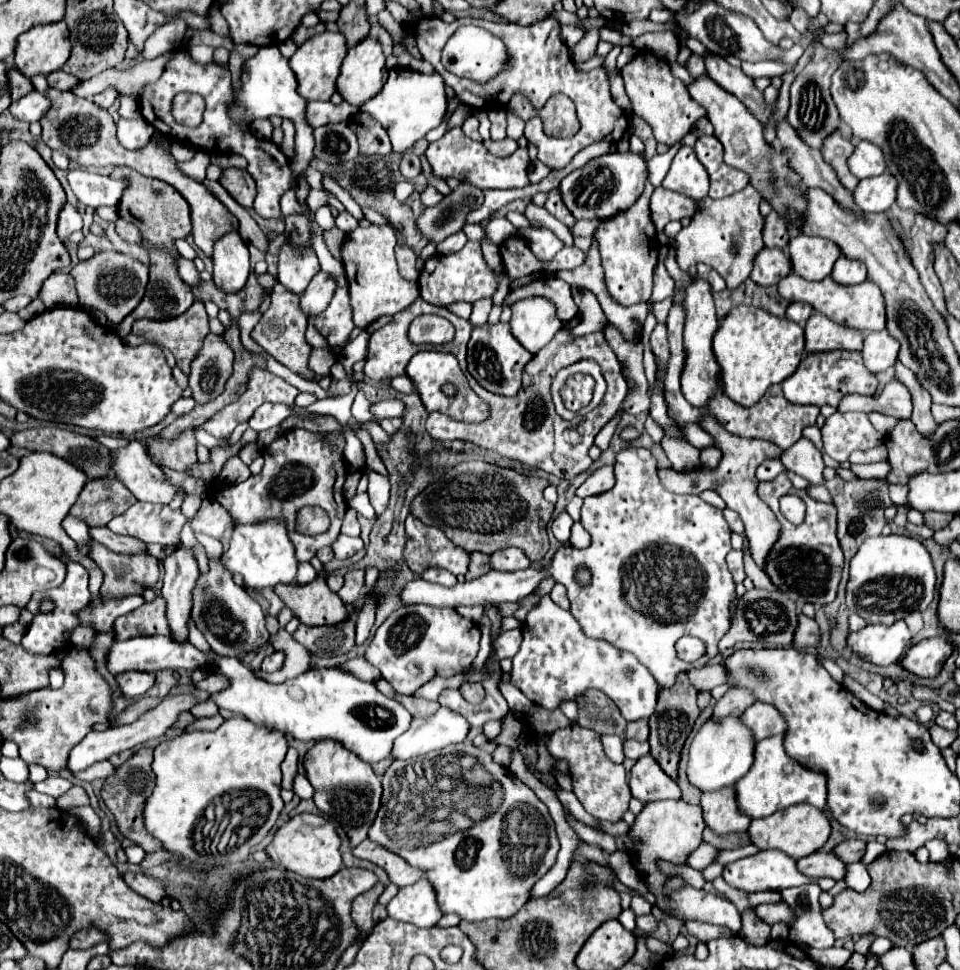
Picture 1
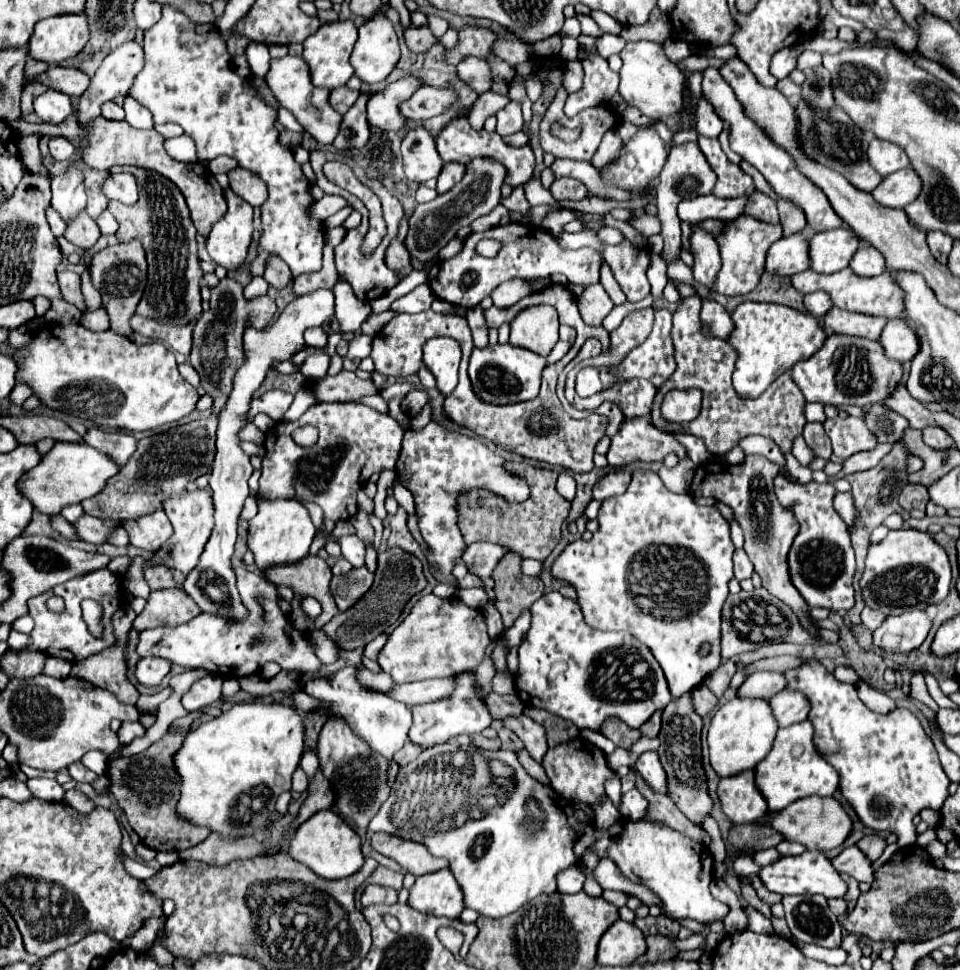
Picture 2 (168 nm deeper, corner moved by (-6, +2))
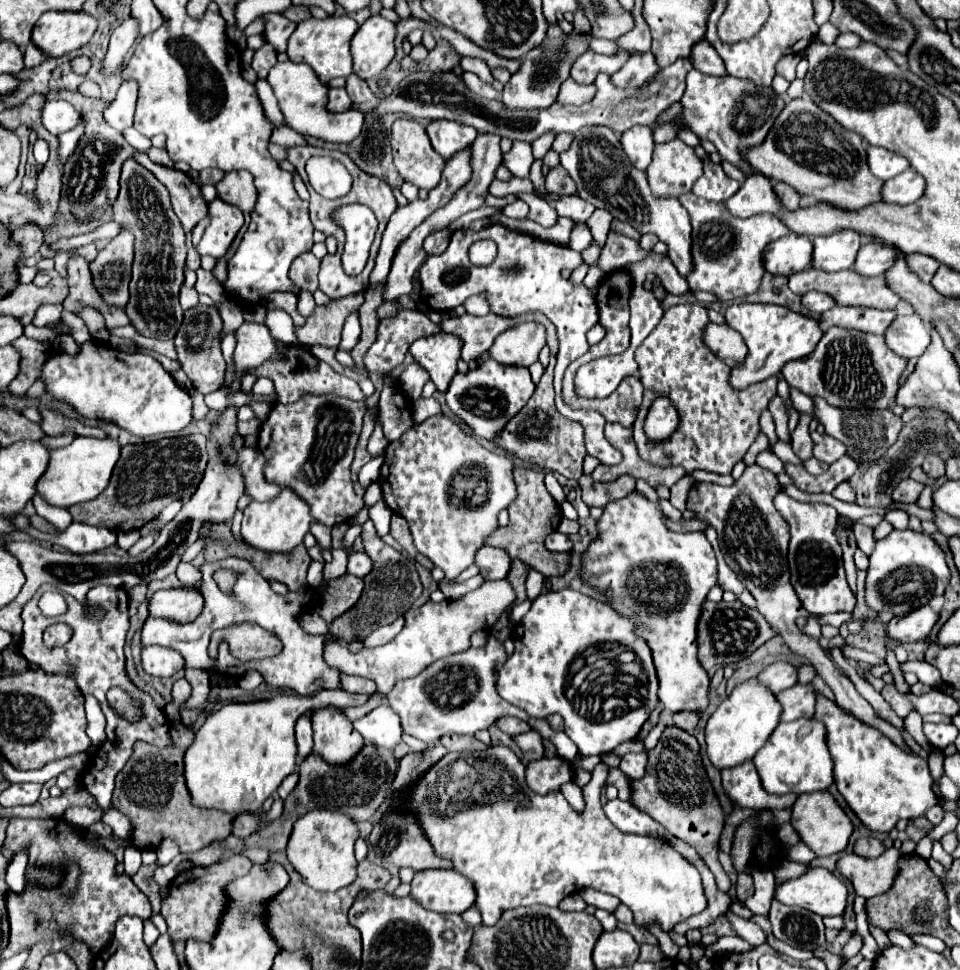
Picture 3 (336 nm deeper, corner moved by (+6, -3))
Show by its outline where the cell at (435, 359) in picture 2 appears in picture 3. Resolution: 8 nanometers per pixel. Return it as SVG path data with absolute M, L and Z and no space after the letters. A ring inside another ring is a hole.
M438 332L436 336L420 338L410 348L414 360L430 374L430 380L440 392L446 392L448 384L452 382L452 376L456 374L460 350L460 338L448 332Z

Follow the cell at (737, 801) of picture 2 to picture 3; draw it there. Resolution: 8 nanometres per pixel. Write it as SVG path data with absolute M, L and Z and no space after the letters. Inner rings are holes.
M750 762L738 764L736 768L724 768L722 770L722 786L730 800L742 808L758 808L758 810L780 810L788 808L796 802L798 796L772 796L764 792L760 784L760 776L756 772L756 766Z

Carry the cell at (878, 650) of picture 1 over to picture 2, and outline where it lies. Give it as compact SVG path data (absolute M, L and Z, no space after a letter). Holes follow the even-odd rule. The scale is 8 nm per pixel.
M908 611L898 617L886 617L872 633L874 645L888 653L908 653L918 649L930 631L930 619L924 611Z

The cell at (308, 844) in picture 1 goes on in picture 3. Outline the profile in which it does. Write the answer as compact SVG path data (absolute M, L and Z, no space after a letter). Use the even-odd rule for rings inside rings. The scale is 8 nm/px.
M316 808L296 820L286 848L288 860L308 886L324 892L336 892L356 880L358 862L354 858L354 842L358 838L360 830L352 818L342 812Z

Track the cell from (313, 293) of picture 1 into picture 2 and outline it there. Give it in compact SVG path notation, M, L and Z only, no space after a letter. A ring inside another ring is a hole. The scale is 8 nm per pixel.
M320 289L320 291L312 291L308 295L296 297L292 303L288 303L288 307L282 311L278 321L270 329L260 331L260 329L248 327L244 331L246 361L234 377L234 389L230 393L226 407L220 413L216 431L216 449L218 451L216 451L216 459L214 459L214 471L210 477L210 487L214 491L212 499L214 499L216 525L212 529L212 535L206 543L206 549L204 549L198 565L192 569L192 573L184 581L184 591L188 591L188 595L196 601L196 605L202 609L202 613L220 615L228 621L244 621L248 617L248 609L244 607L240 593L236 589L232 555L234 555L234 543L236 543L236 523L238 523L238 515L242 511L244 499L250 495L248 479L250 479L254 467L250 465L250 457L246 453L242 453L236 433L242 429L242 425L246 425L246 413L248 413L252 393L264 381L270 365L274 361L286 361L292 355L296 355L298 351L302 351L306 347L306 343L302 339L304 331L308 327L324 325L324 321L328 321L332 315L334 315L334 291Z

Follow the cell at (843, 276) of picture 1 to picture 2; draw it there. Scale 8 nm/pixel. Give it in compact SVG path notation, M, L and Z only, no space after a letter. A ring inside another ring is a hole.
M862 245L862 247L858 247L856 255L852 257L850 269L856 271L856 275L860 275L860 277L874 277L874 275L884 273L886 265L884 265L884 257L878 249L874 249L870 245Z

